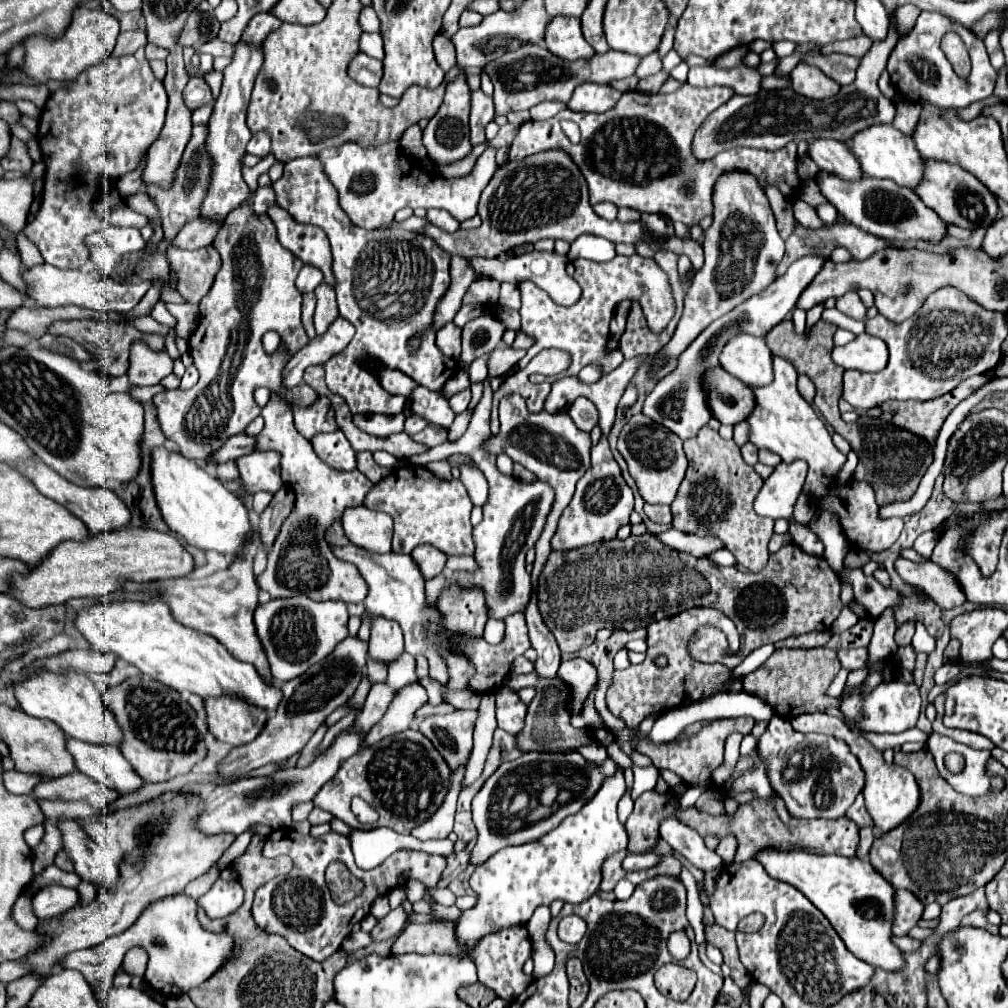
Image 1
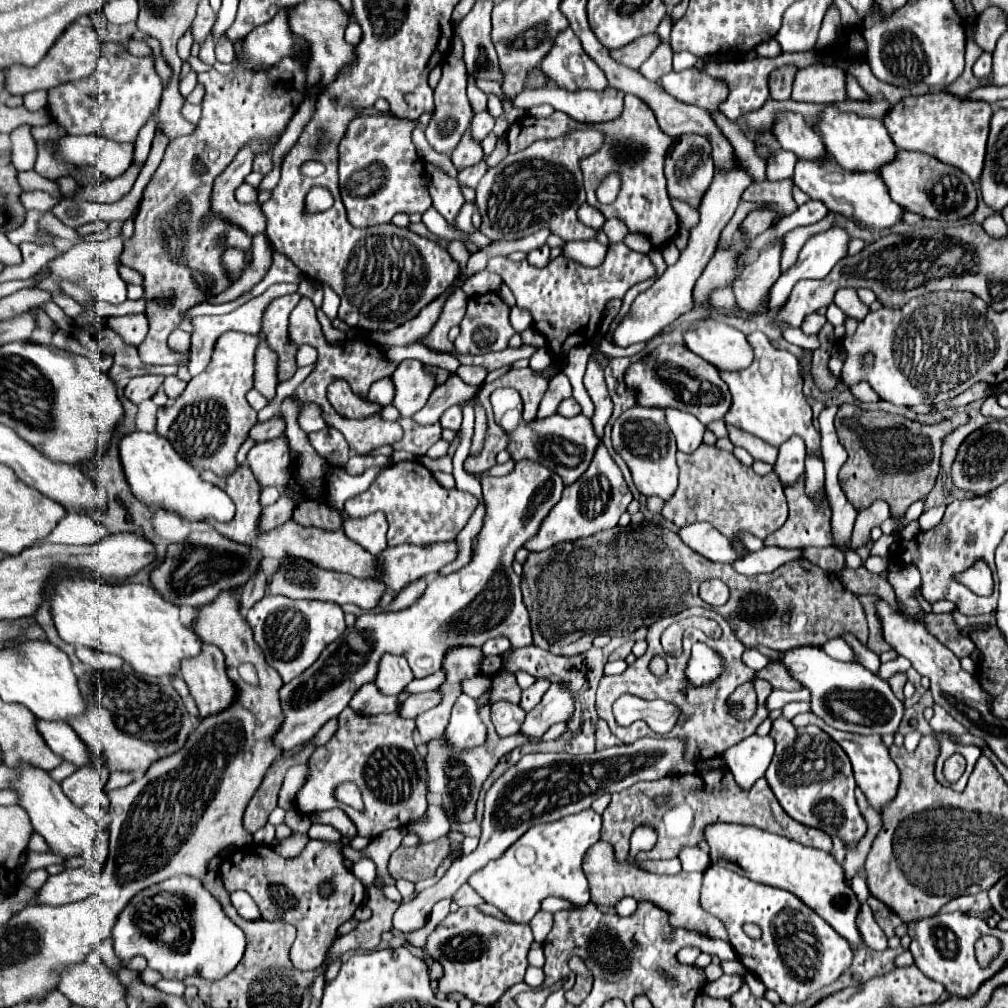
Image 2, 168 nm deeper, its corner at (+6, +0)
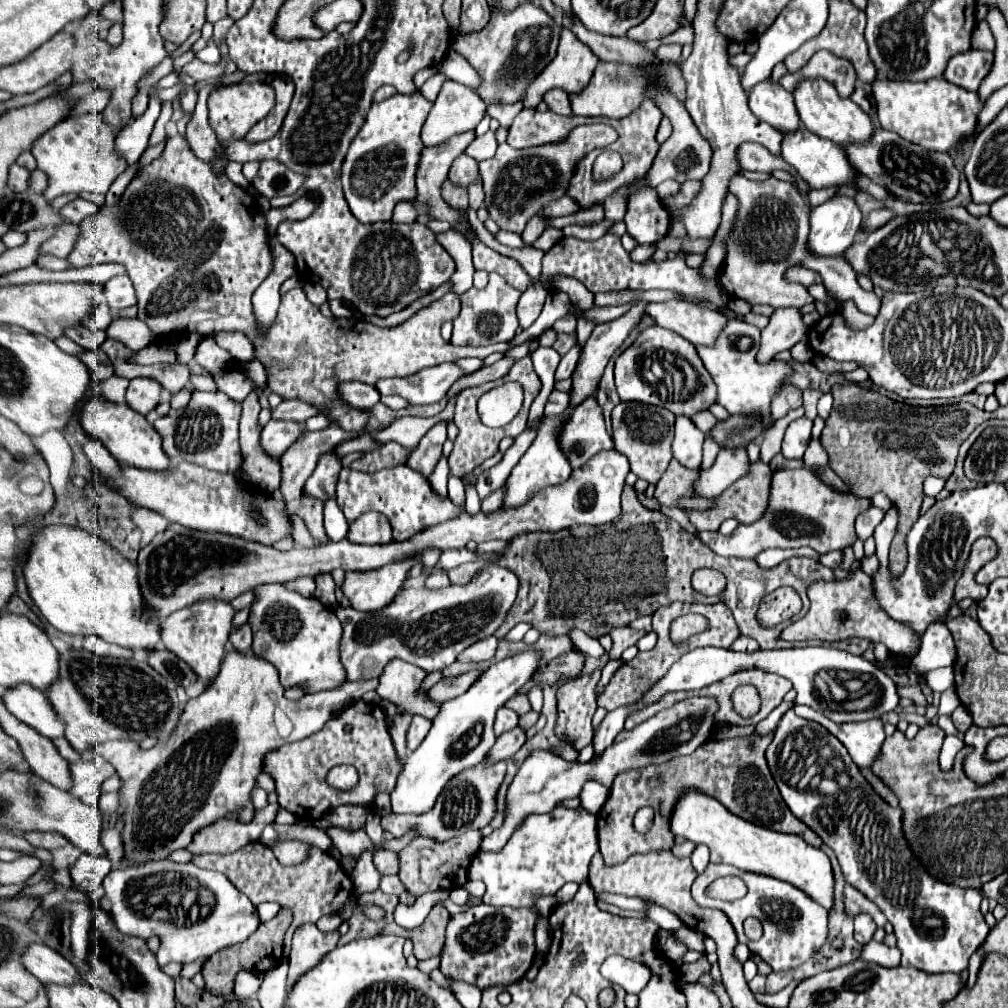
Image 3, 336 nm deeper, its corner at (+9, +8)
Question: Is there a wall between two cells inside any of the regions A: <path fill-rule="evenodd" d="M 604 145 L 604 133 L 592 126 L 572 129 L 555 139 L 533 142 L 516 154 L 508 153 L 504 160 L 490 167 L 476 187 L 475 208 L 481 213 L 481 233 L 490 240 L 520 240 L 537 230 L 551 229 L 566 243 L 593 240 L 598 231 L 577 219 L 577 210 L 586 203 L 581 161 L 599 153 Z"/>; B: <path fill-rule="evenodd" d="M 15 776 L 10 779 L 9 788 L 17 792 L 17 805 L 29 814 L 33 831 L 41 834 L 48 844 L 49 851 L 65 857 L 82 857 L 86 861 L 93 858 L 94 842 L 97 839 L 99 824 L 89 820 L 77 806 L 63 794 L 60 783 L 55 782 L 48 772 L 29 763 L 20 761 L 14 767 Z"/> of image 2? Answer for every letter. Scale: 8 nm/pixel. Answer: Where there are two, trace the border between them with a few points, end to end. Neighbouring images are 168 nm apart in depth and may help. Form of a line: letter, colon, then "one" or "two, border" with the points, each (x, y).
A: one
B: one

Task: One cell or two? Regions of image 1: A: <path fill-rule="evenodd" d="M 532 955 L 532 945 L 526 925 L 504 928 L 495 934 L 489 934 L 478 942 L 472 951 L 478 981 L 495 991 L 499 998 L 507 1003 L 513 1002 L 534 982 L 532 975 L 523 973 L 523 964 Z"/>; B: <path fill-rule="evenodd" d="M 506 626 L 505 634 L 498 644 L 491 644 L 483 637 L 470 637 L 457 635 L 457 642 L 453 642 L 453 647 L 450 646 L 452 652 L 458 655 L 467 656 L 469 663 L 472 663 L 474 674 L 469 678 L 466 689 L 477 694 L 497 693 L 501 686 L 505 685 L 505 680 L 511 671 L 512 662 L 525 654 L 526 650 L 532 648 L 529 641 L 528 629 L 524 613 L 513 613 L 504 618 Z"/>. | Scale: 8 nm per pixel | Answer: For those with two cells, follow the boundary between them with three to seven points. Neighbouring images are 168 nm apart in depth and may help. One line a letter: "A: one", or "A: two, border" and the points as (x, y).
A: one
B: one

